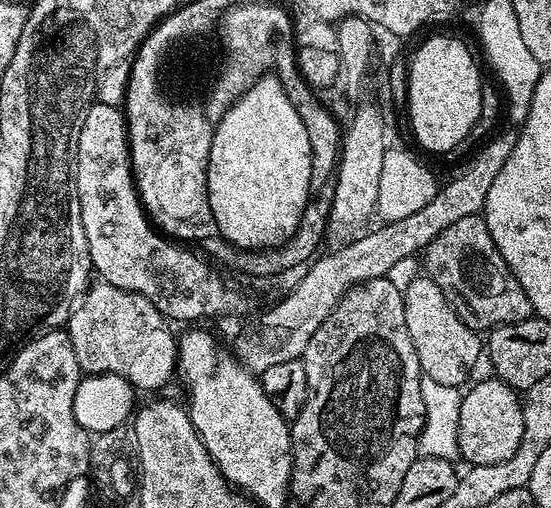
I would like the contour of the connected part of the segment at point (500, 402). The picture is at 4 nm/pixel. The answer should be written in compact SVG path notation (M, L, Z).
M500 379L492 380L481 381L474 389L466 388L461 398L461 406L457 409L459 457L460 460L465 460L464 464L469 467L503 463L504 460L515 455L523 437L523 401L518 390L506 385Z

